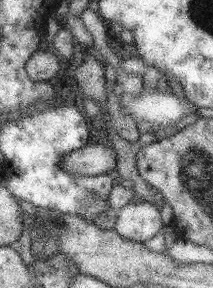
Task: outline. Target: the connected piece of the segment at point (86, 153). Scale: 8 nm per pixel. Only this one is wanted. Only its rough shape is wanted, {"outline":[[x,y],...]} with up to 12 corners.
{"outline":[[92,141],[65,154],[61,167],[83,176],[115,168],[115,151]]}

